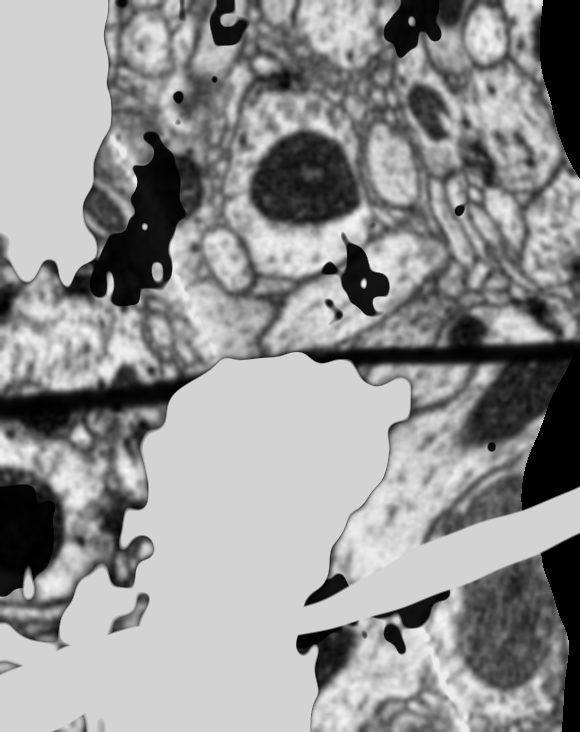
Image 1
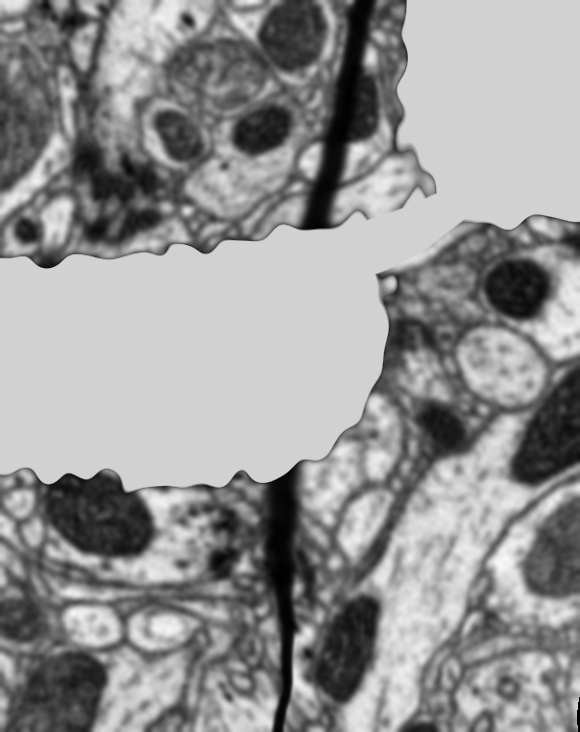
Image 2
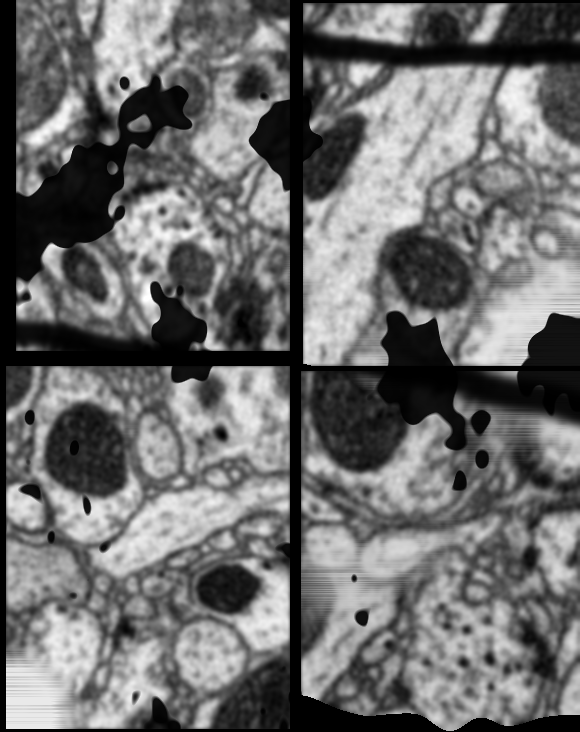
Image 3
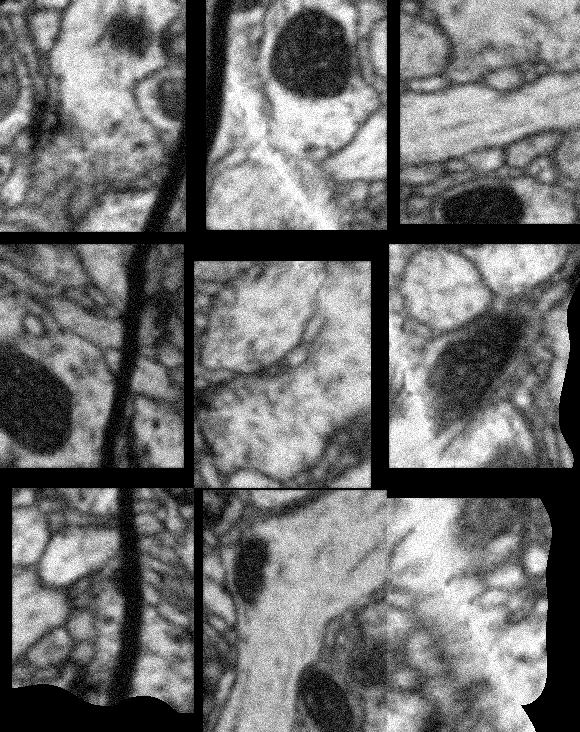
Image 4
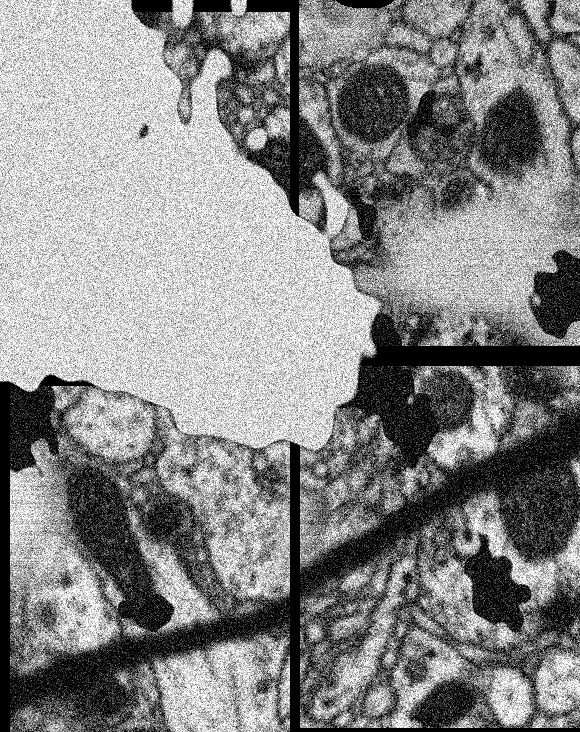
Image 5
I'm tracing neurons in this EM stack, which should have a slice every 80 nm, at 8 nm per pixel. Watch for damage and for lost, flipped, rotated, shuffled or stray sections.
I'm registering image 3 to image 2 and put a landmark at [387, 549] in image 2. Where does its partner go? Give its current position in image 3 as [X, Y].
[389, 77]

